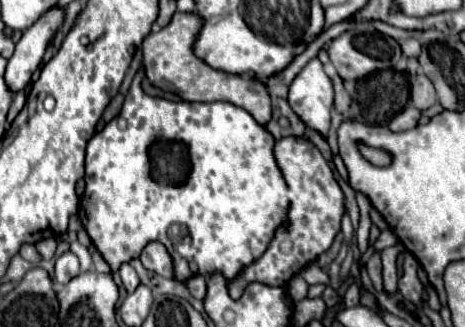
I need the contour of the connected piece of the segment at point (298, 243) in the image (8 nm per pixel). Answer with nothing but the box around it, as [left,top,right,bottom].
[227,136,345,300]

